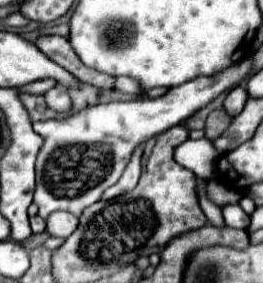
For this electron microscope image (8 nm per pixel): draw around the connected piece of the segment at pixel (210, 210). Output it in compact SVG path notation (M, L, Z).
M201 181L199 183L199 187L197 187L197 195L199 195L199 205L201 205L201 209L203 209L203 213L207 215L207 219L209 219L209 223L213 225L213 227L225 227L225 223L223 223L223 219L221 219L221 209L205 195L205 183L207 181Z

